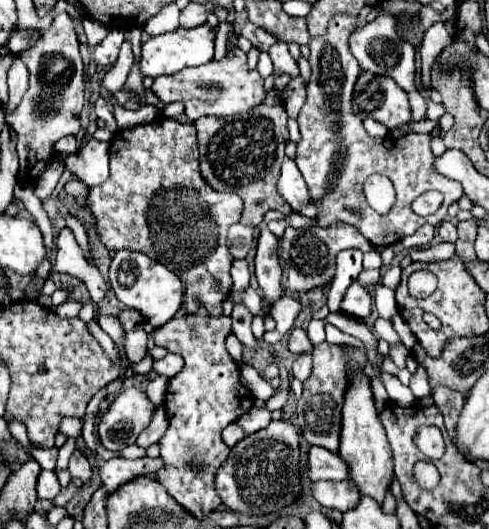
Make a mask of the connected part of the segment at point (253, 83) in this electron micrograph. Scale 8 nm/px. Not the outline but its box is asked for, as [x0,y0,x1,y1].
[153,35,265,121]

